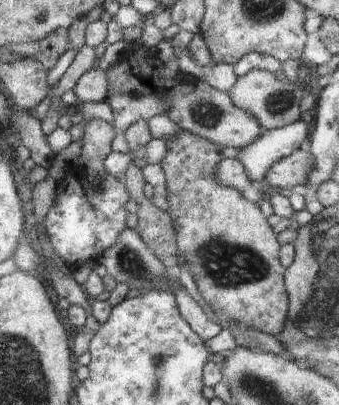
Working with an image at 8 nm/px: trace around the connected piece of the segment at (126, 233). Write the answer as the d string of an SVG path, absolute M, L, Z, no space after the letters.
M125 227L119 234L116 244L105 249L97 260L97 263L103 265L107 273L117 283L125 283L130 289L138 289L139 291L163 290L175 294L171 282L166 276L167 269L163 262L159 261L159 258L147 249L141 236L132 228Z

